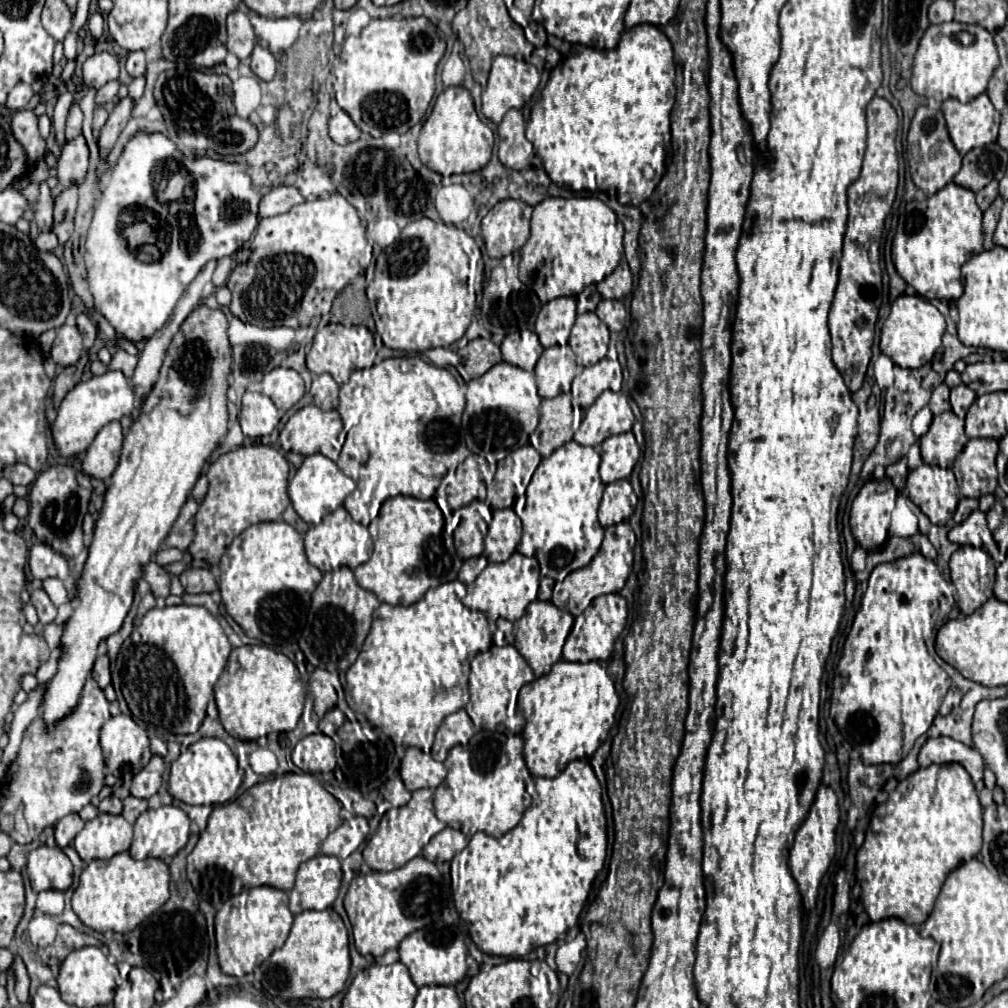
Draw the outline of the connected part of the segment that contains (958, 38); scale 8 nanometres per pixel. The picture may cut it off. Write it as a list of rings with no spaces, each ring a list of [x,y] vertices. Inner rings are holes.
[[[961,22],[931,24],[925,30],[913,58],[911,86],[919,96],[935,98],[937,102],[947,98],[969,102],[987,90],[987,82],[997,66],[999,54],[993,42],[993,34],[989,34],[985,28]]]

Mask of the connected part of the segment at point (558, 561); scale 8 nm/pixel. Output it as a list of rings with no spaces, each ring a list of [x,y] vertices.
[[[567,442],[561,448],[557,448],[549,458],[543,458],[539,468],[535,470],[525,497],[526,505],[520,518],[522,523],[522,538],[517,550],[523,556],[535,556],[541,564],[541,574],[553,578],[555,582],[563,582],[563,578],[587,566],[591,558],[599,552],[601,540],[603,540],[603,528],[597,520],[597,508],[601,502],[601,494],[605,490],[605,484],[599,476],[599,452],[591,446],[581,446],[577,442]]]

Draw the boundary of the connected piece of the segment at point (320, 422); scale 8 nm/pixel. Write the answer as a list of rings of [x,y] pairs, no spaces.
[[[309,404],[301,410],[297,410],[285,424],[285,428],[281,430],[281,436],[279,436],[279,442],[281,442],[281,448],[285,452],[297,452],[297,454],[303,454],[303,456],[309,456],[309,454],[325,454],[327,458],[331,460],[337,460],[339,458],[339,452],[341,452],[341,444],[339,444],[339,434],[341,434],[341,428],[343,428],[343,422],[341,422],[341,416],[337,414],[337,410],[321,410],[317,408],[315,404]]]

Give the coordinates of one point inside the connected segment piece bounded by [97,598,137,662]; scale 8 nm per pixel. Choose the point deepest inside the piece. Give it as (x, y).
(114, 642)

